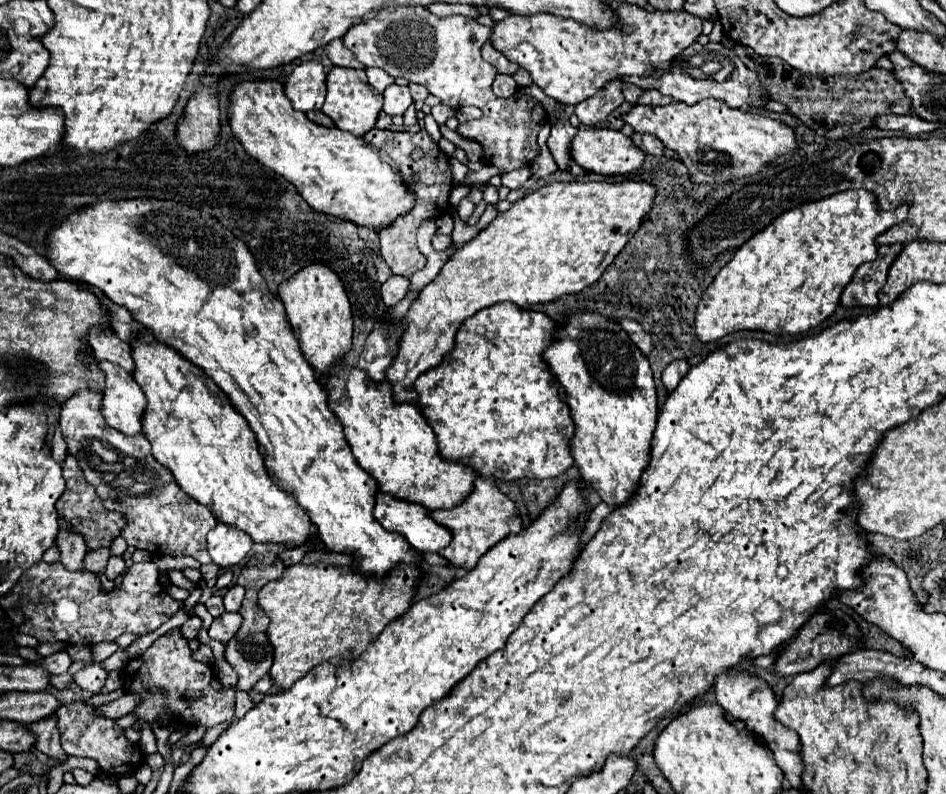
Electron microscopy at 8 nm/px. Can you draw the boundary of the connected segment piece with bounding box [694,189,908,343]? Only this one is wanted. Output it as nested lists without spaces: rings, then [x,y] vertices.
[[[858,189],[844,191],[814,203],[804,203],[796,209],[786,211],[784,215],[774,219],[762,233],[756,233],[750,241],[746,241],[734,253],[730,263],[726,263],[708,285],[696,309],[696,339],[700,339],[702,343],[710,343],[742,329],[766,331],[772,335],[800,335],[810,331],[812,327],[818,327],[836,311],[840,295],[850,283],[854,271],[862,263],[874,261],[878,257],[878,247],[874,245],[874,239],[892,225],[904,221],[908,215],[906,209],[906,205],[900,205],[894,211],[880,211],[874,193]]]

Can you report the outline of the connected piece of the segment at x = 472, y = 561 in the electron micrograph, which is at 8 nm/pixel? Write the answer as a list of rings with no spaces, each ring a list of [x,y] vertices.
[[[474,479],[474,489],[472,493],[466,497],[466,501],[462,501],[462,505],[456,505],[454,509],[438,509],[434,513],[430,513],[430,517],[448,527],[452,533],[452,541],[446,549],[438,551],[438,555],[446,557],[450,563],[464,567],[466,571],[474,569],[478,559],[490,549],[494,547],[498,541],[502,541],[504,537],[518,533],[522,529],[522,519],[518,517],[518,511],[514,507],[514,503],[498,491],[498,487],[494,485],[492,479]]]

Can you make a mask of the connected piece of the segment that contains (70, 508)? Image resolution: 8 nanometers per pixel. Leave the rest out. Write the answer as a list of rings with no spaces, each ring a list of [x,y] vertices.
[[[66,455],[64,463],[62,463],[62,471],[64,471],[64,479],[66,479],[66,491],[56,503],[58,515],[70,525],[70,529],[74,533],[80,533],[84,537],[90,551],[94,551],[98,547],[110,547],[110,543],[120,535],[120,531],[126,523],[124,515],[118,511],[104,509],[100,497],[96,495],[96,489],[84,479],[84,473],[74,455]]]

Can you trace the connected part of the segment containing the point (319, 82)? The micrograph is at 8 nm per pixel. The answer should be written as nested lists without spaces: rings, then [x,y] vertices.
[[[316,59],[300,63],[288,77],[284,93],[298,111],[322,109],[326,97],[326,71]]]

